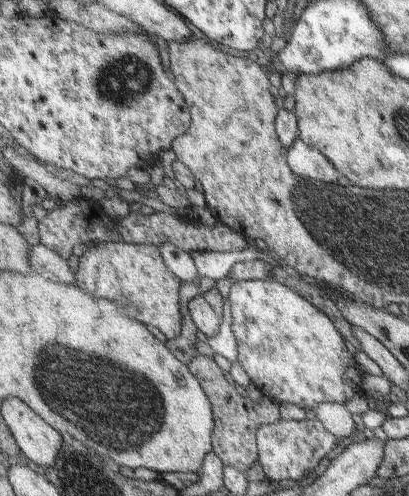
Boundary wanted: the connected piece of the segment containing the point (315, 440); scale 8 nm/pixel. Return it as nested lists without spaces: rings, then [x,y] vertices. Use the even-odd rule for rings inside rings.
[[[280,419],[269,425],[262,425],[255,432],[256,461],[262,462],[271,477],[283,476],[286,480],[299,480],[311,468],[315,468],[327,453],[335,448],[333,437],[317,420],[304,419],[289,421]]]

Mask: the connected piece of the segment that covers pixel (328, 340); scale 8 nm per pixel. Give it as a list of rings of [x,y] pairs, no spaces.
[[[238,278],[237,281],[233,282],[230,286],[228,294],[227,294],[227,304],[229,304],[229,310],[231,314],[231,329],[233,337],[235,338],[235,343],[237,347],[237,361],[239,362],[245,374],[249,377],[249,381],[255,385],[255,388],[258,389],[262,395],[270,400],[273,400],[275,403],[288,403],[295,404],[295,406],[299,406],[299,408],[305,409],[314,409],[317,404],[331,402],[336,404],[344,405],[347,401],[345,398],[347,396],[351,396],[353,394],[353,380],[349,378],[351,374],[349,374],[349,370],[347,368],[357,368],[357,364],[353,362],[353,358],[351,358],[351,354],[345,350],[345,346],[343,346],[343,340],[339,338],[339,334],[333,330],[333,326],[331,326],[331,322],[323,316],[323,314],[319,314],[309,302],[305,302],[301,296],[297,296],[295,292],[291,292],[289,288],[285,288],[285,286],[281,286],[281,284],[277,284],[277,282],[271,282],[271,279],[268,280],[240,280]]]

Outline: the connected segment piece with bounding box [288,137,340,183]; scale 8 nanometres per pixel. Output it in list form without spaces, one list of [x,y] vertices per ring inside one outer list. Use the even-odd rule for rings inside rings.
[[[298,137],[289,146],[288,164],[292,173],[313,181],[336,183],[340,176],[339,172],[333,168],[333,164],[319,150],[309,148]]]

